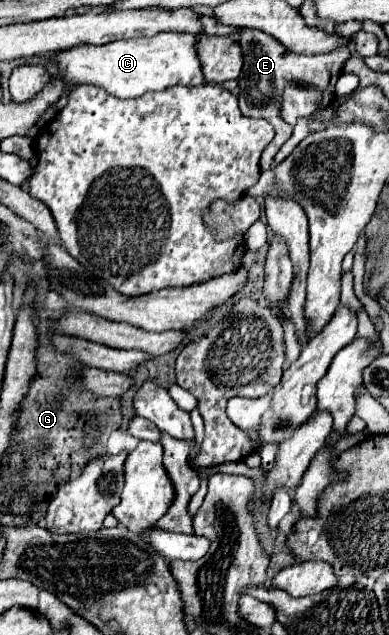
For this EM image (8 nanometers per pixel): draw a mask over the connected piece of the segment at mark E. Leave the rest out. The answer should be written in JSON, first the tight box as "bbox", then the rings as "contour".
{"bbox":[238,28,350,170],"contour":[[[244,28],[240,32],[240,46],[242,46],[242,56],[244,56],[244,68],[240,74],[240,92],[238,92],[240,110],[246,116],[268,120],[276,130],[274,140],[262,152],[262,170],[270,170],[276,152],[292,136],[292,126],[288,126],[288,122],[284,122],[280,118],[280,94],[290,84],[292,86],[294,84],[310,86],[314,90],[320,90],[320,96],[322,96],[320,106],[330,104],[334,98],[334,84],[342,72],[342,64],[350,56],[350,48],[338,48],[338,50],[332,50],[326,54],[304,56],[304,54],[296,54],[296,52],[284,48],[276,38],[264,34],[260,30],[252,30],[252,28]]]}

